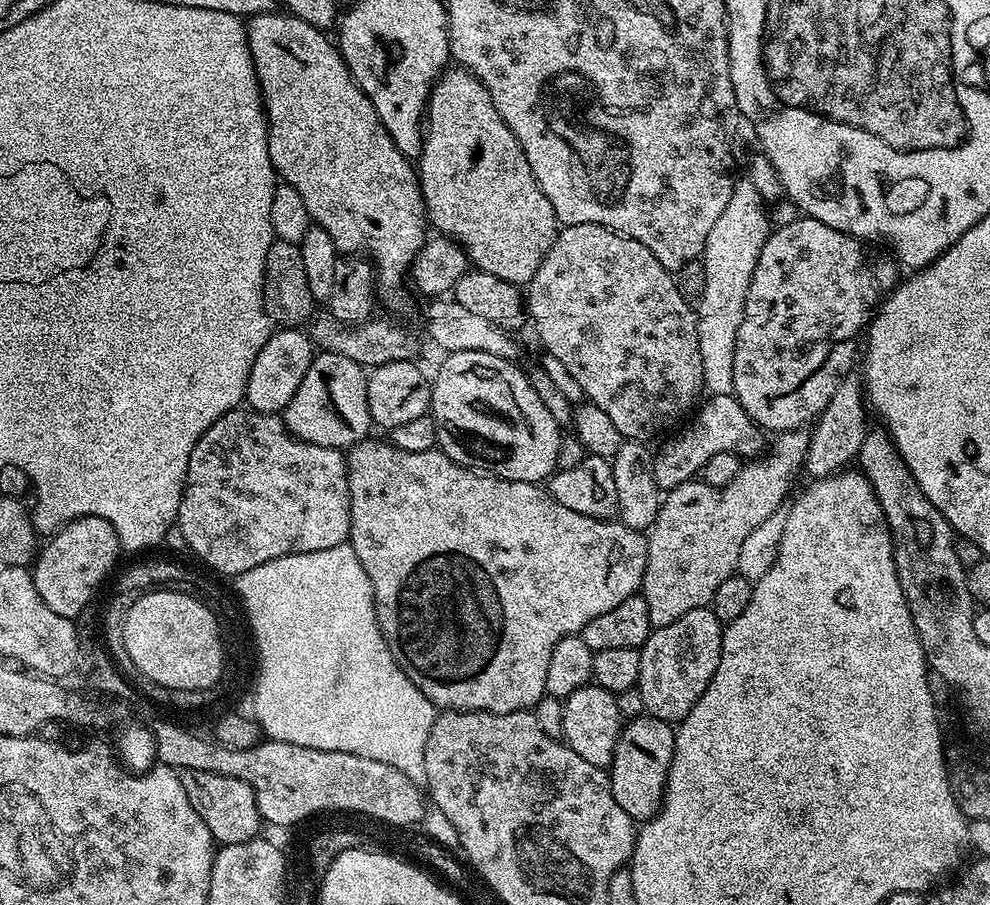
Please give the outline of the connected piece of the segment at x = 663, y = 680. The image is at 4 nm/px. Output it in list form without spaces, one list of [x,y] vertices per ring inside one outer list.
[[[711,607],[690,610],[690,614],[682,614],[682,618],[678,618],[678,622],[670,622],[670,626],[653,628],[644,647],[640,649],[642,670],[638,687],[644,712],[669,722],[684,720],[694,702],[702,698],[706,686],[710,686],[714,670],[718,670],[723,637],[724,628]]]

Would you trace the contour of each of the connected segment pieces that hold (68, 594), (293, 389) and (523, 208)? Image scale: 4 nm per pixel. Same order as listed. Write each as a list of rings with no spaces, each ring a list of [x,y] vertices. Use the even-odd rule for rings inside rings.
[[[79,516],[77,520],[65,524],[49,540],[52,541],[39,549],[34,561],[32,581],[38,594],[42,594],[42,602],[46,602],[54,614],[79,617],[79,612],[91,602],[92,595],[99,590],[108,571],[115,566],[116,559],[122,556],[120,539],[106,518]]]
[[[280,328],[273,331],[272,337],[262,346],[258,358],[248,379],[246,404],[253,412],[283,413],[284,407],[294,398],[302,378],[306,378],[306,370],[310,370],[310,362],[314,355],[314,345],[307,331],[300,328]]]
[[[449,67],[432,86],[426,105],[418,175],[427,223],[431,227],[433,224],[439,235],[461,244],[479,271],[517,286],[530,283],[534,274],[538,274],[538,266],[542,266],[542,258],[546,258],[550,246],[554,246],[558,231],[554,206],[550,206],[546,194],[542,194],[534,170],[530,170],[530,162],[526,162],[526,154],[518,138],[514,138],[514,130],[510,130],[502,114],[498,114],[486,86],[466,68]]]

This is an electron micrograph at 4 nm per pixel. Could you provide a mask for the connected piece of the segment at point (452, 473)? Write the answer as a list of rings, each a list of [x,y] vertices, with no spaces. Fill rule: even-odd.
[[[365,438],[346,452],[350,486],[350,534],[347,543],[352,545],[354,554],[358,554],[358,562],[362,562],[362,570],[366,570],[366,578],[370,578],[376,621],[394,662],[398,662],[406,678],[410,678],[410,682],[414,682],[414,686],[418,686],[418,690],[422,690],[422,694],[426,694],[438,710],[510,714],[535,709],[535,704],[546,696],[546,674],[550,671],[550,656],[554,654],[557,642],[583,633],[584,627],[594,622],[598,614],[614,610],[618,602],[626,602],[626,598],[641,591],[648,557],[647,535],[630,530],[615,519],[595,520],[586,514],[578,514],[578,510],[569,510],[552,497],[547,487],[503,480],[501,476],[463,468],[439,447],[411,452],[402,450],[387,439],[372,439]]]

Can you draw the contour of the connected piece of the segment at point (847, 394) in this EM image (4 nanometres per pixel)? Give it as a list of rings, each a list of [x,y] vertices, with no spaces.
[[[856,374],[845,376],[838,390],[834,390],[834,398],[830,398],[826,410],[820,412],[810,430],[808,453],[802,468],[805,473],[809,472],[812,480],[823,480],[825,476],[833,475],[855,461],[870,430],[867,411],[869,412],[866,407],[866,389],[861,377]]]

